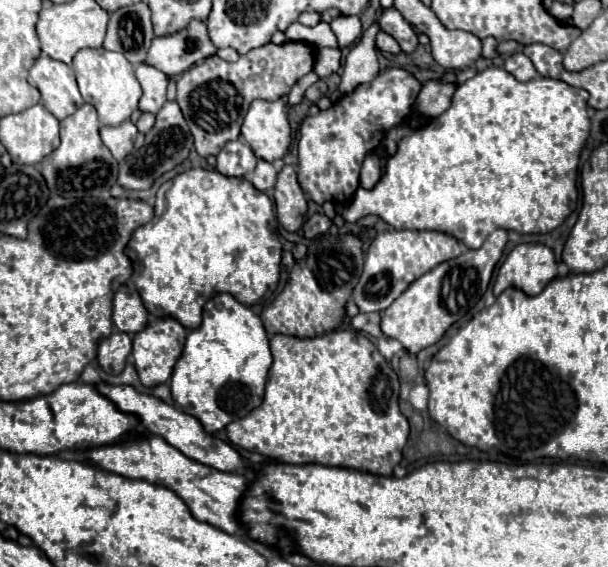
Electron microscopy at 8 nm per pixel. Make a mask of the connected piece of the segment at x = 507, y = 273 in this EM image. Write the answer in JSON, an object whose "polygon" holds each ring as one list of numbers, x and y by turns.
{"polygon":[[543,244,515,246,497,270,493,294,499,296,505,288,519,288,527,296,539,294,557,276,553,252]]}

